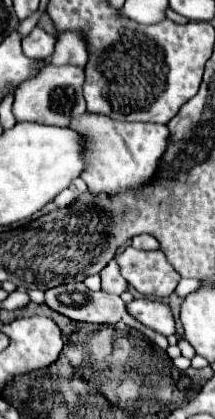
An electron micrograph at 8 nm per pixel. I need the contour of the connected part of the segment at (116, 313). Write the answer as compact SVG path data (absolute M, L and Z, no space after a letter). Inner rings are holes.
M73 283L68 285L68 287L66 287L66 285L60 285L60 287L48 289L48 291L46 291L46 305L52 307L52 309L56 309L56 311L60 311L62 315L66 315L66 317L72 319L72 321L84 321L84 323L118 323L118 321L124 321L128 327L134 327L134 329L142 331L142 333L144 333L150 341L154 341L160 349L166 349L166 347L168 347L168 341L166 341L162 335L158 335L158 333L150 331L148 327L140 325L138 321L134 321L134 319L126 313L124 301L122 301L120 297L108 295L108 293L104 293L104 291L92 293L92 291L88 291L84 283Z

